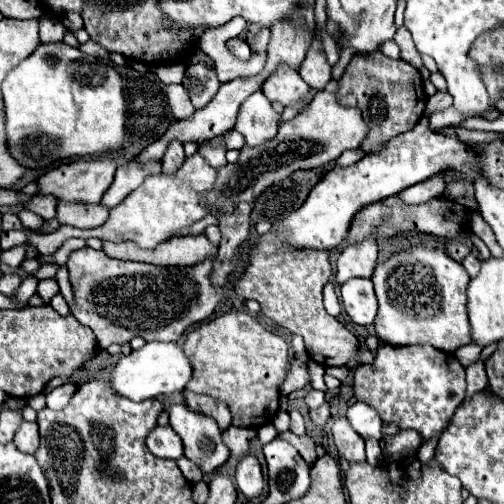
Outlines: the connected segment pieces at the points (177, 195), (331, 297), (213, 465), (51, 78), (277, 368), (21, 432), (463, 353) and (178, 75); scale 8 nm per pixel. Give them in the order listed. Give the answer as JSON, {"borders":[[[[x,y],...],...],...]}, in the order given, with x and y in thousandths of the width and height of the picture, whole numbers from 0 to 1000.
{"borders":[[[[385,306],[385,310],[369,313],[365,329],[341,349],[325,349],[325,345],[294,349],[262,385],[254,385],[254,393],[242,405],[234,405],[230,413],[218,417],[214,437],[198,452],[151,456],[143,448],[119,448],[103,464],[75,464],[75,460],[48,452],[32,425],[8,425],[4,456],[48,456],[56,468],[56,484],[75,492],[75,500],[83,508],[103,508],[119,492],[119,484],[135,472],[198,472],[198,476],[214,476],[214,480],[258,476],[278,492],[310,492],[310,484],[341,472],[353,456],[373,452],[377,444],[393,440],[397,433],[405,433],[413,425],[413,417],[405,409],[397,409],[393,389],[405,377],[421,377],[425,357],[429,357],[429,333],[421,333],[397,306]]],[[[651,563],[651,567],[643,571],[643,607],[647,607],[647,615],[651,615],[659,627],[671,627],[671,623],[675,623],[675,599],[671,599],[671,591],[667,591],[667,579],[663,579],[659,563]]],[[[345,802],[337,810],[337,845],[361,869],[365,905],[405,940],[429,937],[452,913],[456,897],[444,885],[440,857],[421,829]]],[[[127,83],[79,87],[4,163],[12,206],[12,266],[20,306],[52,333],[91,333],[143,310],[187,310],[234,298],[250,266],[250,202],[238,147],[198,115],[175,111]]],[[[464,615],[389,647],[361,690],[381,722],[381,754],[369,774],[444,798],[464,845],[512,849],[544,833],[556,790],[552,766],[575,726],[571,683],[556,667],[524,655],[496,623]]],[[[44,837],[28,865],[28,885],[40,889],[40,897],[48,901],[67,901],[75,893],[75,841]]],[[[921,683],[913,694],[905,694],[901,698],[901,706],[921,722],[921,726],[929,726],[933,718],[940,718],[940,714],[948,714],[948,706],[952,706],[952,687],[944,687],[944,683]]],[[[321,127],[306,143],[325,167],[357,167],[365,155],[365,127]]]]}

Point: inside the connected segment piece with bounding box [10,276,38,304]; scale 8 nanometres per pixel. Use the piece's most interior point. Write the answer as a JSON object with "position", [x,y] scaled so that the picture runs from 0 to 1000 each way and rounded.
{"position":[56,569]}

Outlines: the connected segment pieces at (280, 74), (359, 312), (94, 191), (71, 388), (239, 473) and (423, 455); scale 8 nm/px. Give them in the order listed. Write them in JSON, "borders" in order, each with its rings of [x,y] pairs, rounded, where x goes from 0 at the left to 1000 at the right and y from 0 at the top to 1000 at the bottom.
{"borders":[[[[556,127],[520,167],[520,183],[536,202],[556,202],[563,210],[595,206],[611,183],[611,167],[599,159],[591,139],[571,127]]],[[[698,552],[679,563],[679,599],[683,615],[706,643],[734,647],[742,639],[750,603],[734,552]]],[[[214,310],[198,313],[159,313],[139,325],[119,325],[91,345],[83,345],[71,365],[75,365],[75,385],[79,389],[107,389],[111,397],[123,401],[167,401],[167,405],[194,405],[202,385],[218,373],[230,341],[230,317]]],[[[147,762],[115,766],[99,782],[91,782],[91,806],[103,810],[103,813],[123,813],[135,802],[135,794],[143,790],[147,778],[151,778],[151,766]]],[[[492,901],[484,905],[472,925],[468,925],[468,964],[480,972],[488,988],[504,988],[520,976],[524,968],[524,948],[520,948],[520,929],[508,905]]],[[[859,869],[841,877],[829,891],[827,909],[837,921],[847,921],[863,901],[863,891],[869,881],[869,871]]]]}

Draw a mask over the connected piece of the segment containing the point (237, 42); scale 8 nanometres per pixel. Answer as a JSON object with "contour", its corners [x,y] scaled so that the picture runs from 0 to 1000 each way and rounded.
{"contour":[[[480,71],[456,75],[456,79],[452,79],[452,99],[456,99],[460,107],[468,107],[472,115],[480,115],[480,119],[492,119],[492,115],[500,111],[500,103],[496,103],[496,95],[492,95],[492,87],[488,87],[488,79],[484,79]]]}

